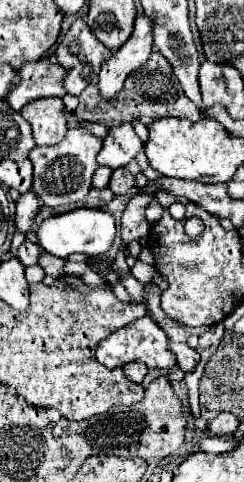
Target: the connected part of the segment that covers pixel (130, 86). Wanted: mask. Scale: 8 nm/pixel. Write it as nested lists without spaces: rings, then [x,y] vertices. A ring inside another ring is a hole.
[[[152,51],[150,59],[144,63],[144,67],[126,79],[124,89],[114,99],[104,101],[104,99],[100,99],[96,87],[86,87],[80,95],[80,105],[74,111],[74,115],[82,121],[96,121],[96,123],[104,123],[104,125],[112,127],[112,125],[132,121],[132,119],[140,119],[144,125],[148,125],[156,117],[186,117],[190,121],[198,121],[200,111],[184,95],[182,87],[178,87],[178,81],[174,79],[172,67],[166,61],[166,57],[162,57],[160,51]]]

